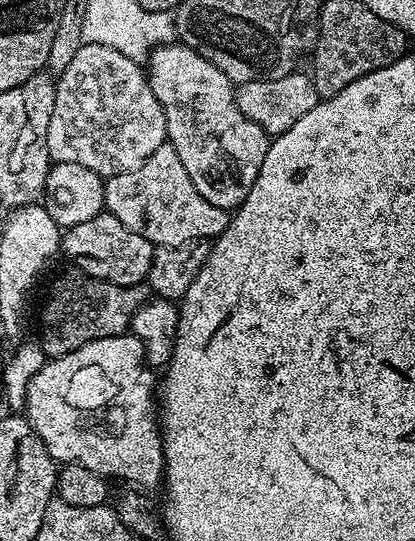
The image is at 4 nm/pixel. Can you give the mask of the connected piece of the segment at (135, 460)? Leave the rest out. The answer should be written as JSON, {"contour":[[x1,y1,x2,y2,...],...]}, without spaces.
{"contour":[[131,334,98,338,44,363,42,370,30,378,23,411,52,459,61,465,81,464,113,481,129,480,129,485,140,490,159,489,164,479,164,438,158,423,158,380,152,376,153,369,146,366,144,343,139,338]]}

